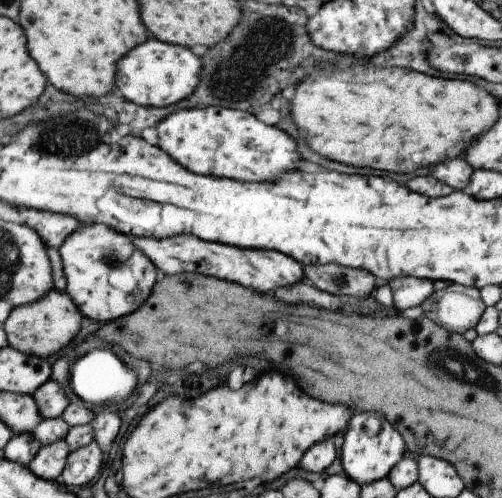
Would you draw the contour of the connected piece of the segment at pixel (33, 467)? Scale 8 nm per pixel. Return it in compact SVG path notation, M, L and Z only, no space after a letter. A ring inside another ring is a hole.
M64 440L49 445L41 445L27 468L39 478L55 480L62 474L69 454L69 448Z

